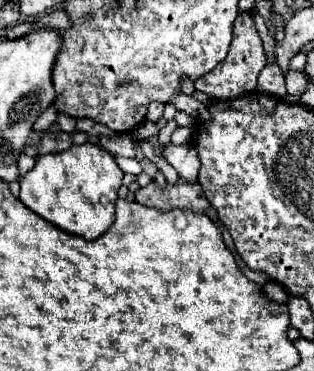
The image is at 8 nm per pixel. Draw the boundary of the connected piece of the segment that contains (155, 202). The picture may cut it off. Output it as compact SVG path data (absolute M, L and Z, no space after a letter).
M179 180L175 186L159 188L155 182L151 182L149 186L139 188L135 192L135 200L143 206L151 206L157 210L175 210L175 208L187 210L189 208L189 210L195 210L197 214L209 216L219 228L223 226L217 218L215 208L209 206L209 202L205 200L199 184L185 184L183 180Z

